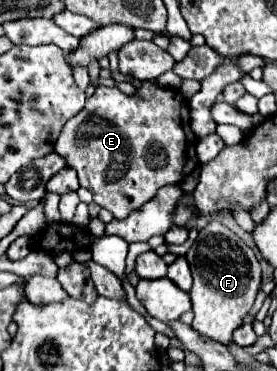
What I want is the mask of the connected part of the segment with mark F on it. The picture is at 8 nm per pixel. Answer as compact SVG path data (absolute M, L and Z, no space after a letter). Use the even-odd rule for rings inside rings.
M212 220L200 232L190 250L186 252L186 260L192 270L192 310L194 322L192 328L202 336L218 340L222 344L232 342L232 332L242 324L242 318L254 304L256 292L260 290L260 262L256 260L252 248L248 248L240 236L228 230L224 224Z

